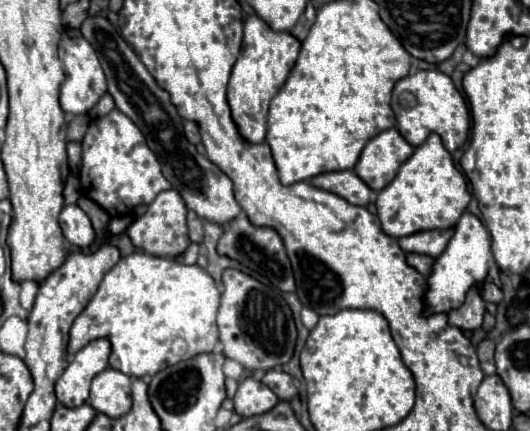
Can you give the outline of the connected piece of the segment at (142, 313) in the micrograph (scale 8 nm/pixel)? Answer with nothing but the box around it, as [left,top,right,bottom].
[69,253,219,377]

